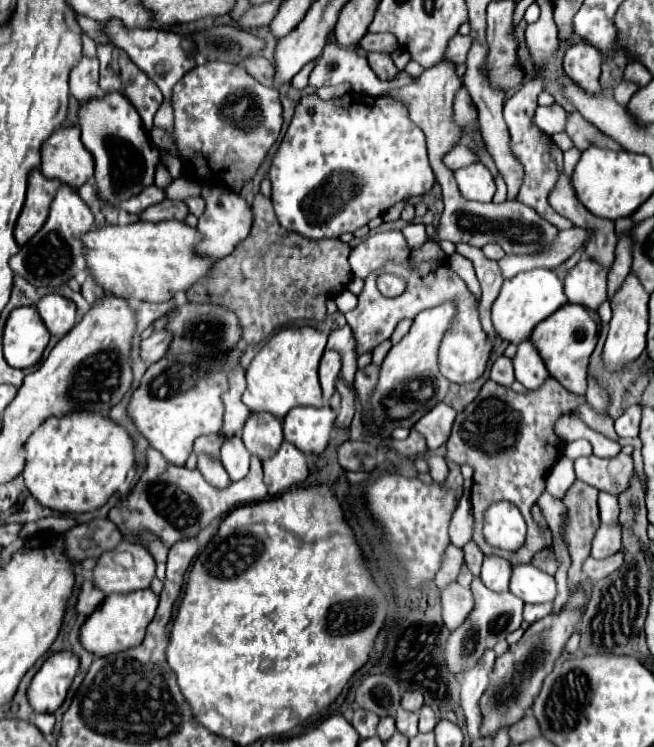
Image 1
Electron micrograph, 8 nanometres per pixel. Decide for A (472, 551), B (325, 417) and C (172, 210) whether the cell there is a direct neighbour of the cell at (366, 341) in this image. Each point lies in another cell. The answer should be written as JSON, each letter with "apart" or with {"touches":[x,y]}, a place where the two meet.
{"A":"apart","B":"apart","C":"apart"}

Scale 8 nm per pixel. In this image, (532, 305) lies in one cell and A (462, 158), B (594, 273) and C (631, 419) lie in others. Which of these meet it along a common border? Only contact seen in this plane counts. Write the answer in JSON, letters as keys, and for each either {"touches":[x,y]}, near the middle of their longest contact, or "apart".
{"A":"apart","B":{"touches":[564,292]},"C":"apart"}

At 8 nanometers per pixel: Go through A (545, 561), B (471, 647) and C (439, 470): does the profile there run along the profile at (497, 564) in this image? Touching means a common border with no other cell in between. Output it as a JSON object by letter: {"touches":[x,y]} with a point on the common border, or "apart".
{"A":"apart","B":{"touches":[491,589]},"C":"apart"}

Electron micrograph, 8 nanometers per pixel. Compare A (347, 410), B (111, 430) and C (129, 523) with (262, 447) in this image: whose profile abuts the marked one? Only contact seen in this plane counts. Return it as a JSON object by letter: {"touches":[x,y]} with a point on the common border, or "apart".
{"A":"apart","B":"apart","C":{"touches":[258,457]}}

